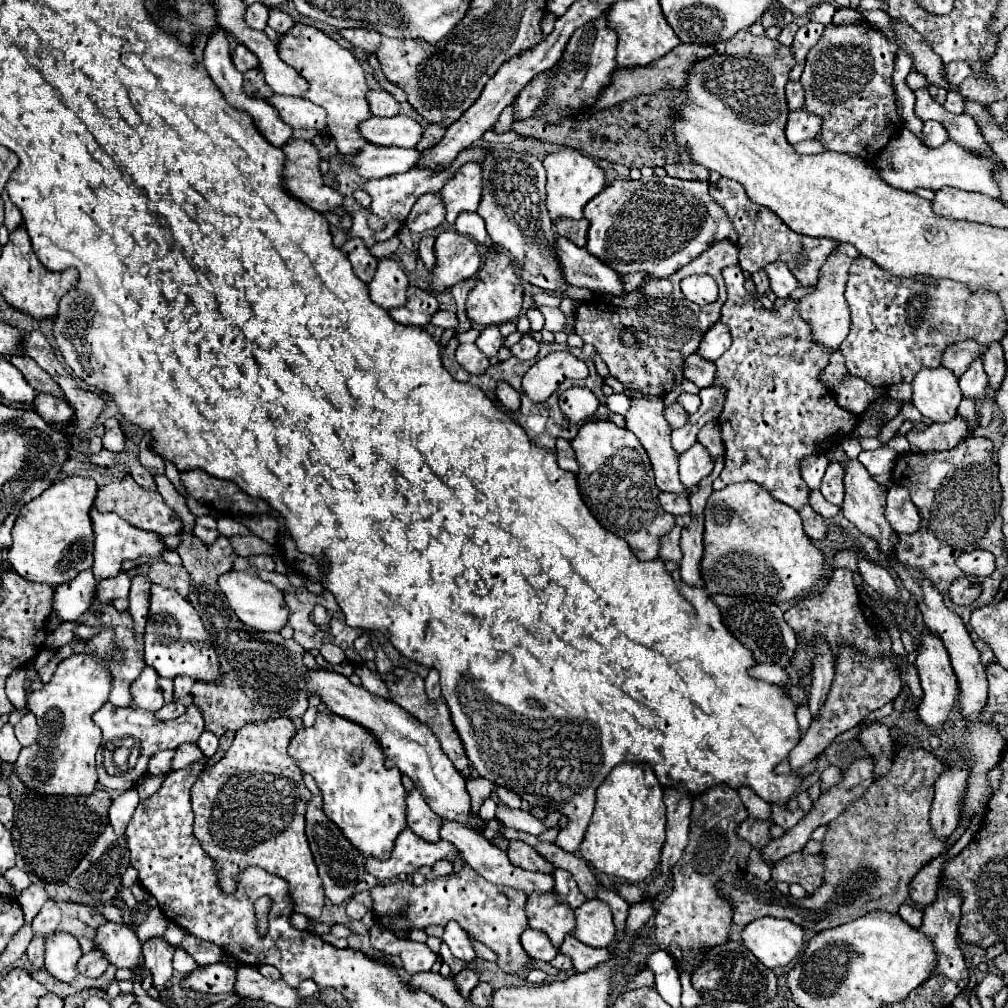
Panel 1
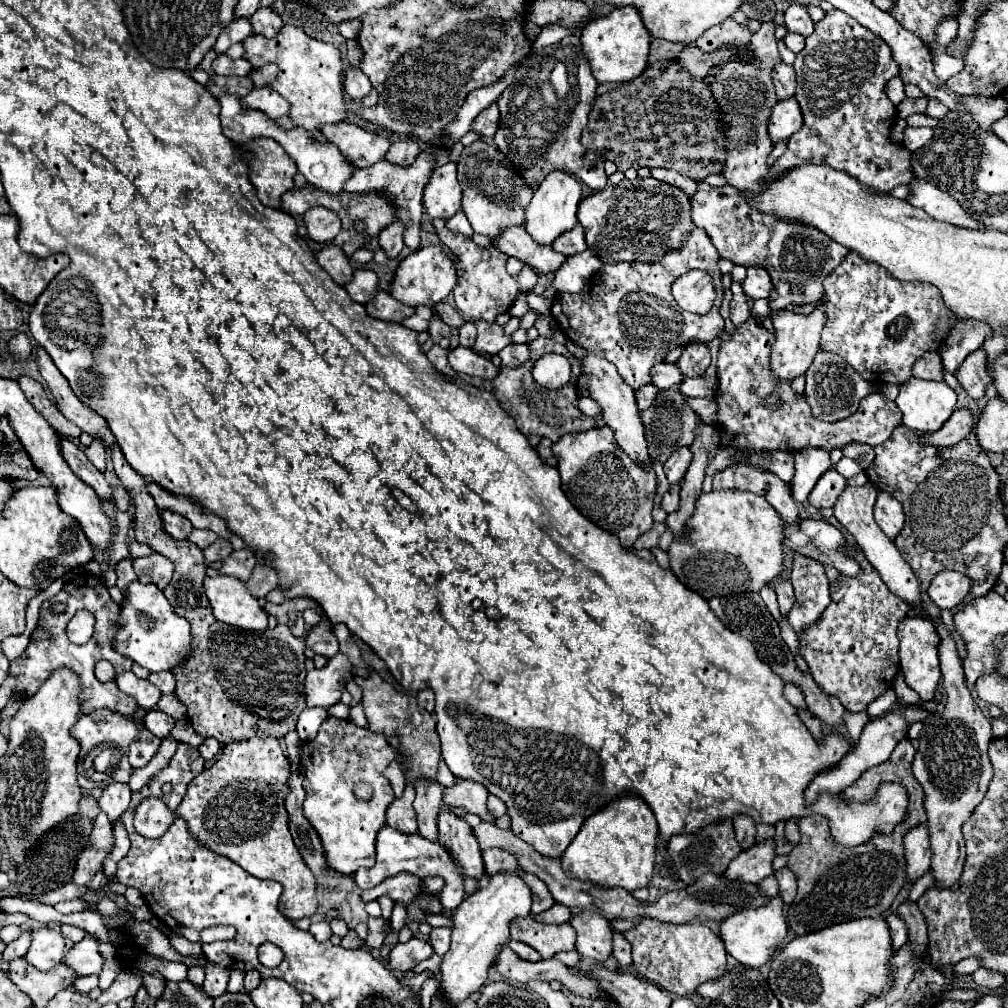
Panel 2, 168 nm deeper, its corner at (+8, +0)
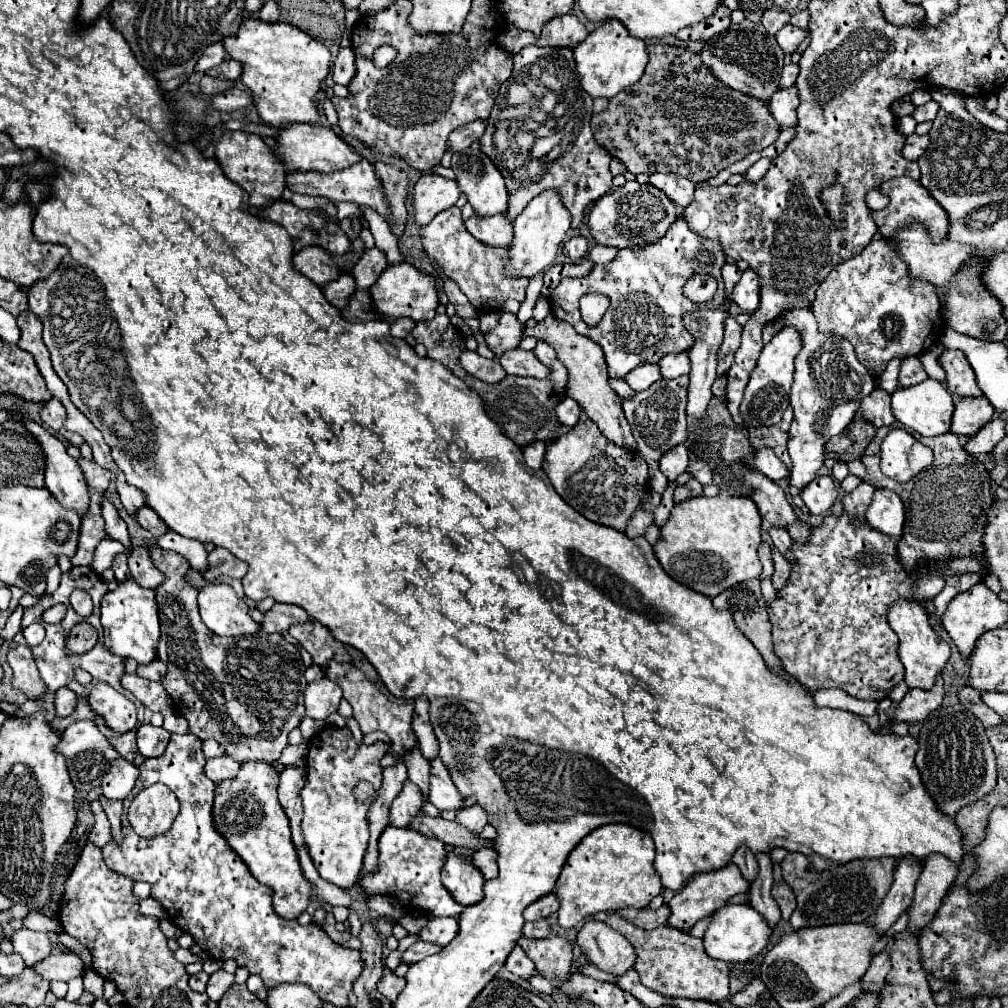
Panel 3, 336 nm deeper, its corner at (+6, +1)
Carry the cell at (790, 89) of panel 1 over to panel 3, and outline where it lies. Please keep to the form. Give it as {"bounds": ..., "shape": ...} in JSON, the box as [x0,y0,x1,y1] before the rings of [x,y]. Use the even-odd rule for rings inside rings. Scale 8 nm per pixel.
{"bounds":[780,63,800,87],"shape":[[[794,63],[786,65],[784,71],[782,71],[782,77],[780,77],[780,87],[792,87],[796,83],[798,73],[800,73],[800,67],[798,65],[794,65]]]}

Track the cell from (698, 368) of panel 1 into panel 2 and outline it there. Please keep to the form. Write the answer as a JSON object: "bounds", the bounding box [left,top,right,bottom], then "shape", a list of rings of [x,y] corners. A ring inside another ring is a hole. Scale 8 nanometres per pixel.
{"bounds":[652,364,686,390],"shape":[[[656,364],[656,368],[652,368],[652,382],[654,386],[658,386],[660,390],[678,386],[682,380],[686,380],[686,376],[682,374],[682,370],[678,368],[678,364]]]}

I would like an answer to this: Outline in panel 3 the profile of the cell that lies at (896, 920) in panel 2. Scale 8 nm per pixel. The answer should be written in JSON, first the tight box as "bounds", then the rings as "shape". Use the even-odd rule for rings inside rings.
{"bounds":[862,947,890,993],"shape":[[[886,947],[882,953],[878,953],[872,959],[872,963],[870,963],[870,967],[868,967],[868,971],[866,971],[864,979],[862,979],[862,993],[878,993],[882,989],[884,979],[886,979],[886,971],[890,971],[888,953],[890,951]]]}

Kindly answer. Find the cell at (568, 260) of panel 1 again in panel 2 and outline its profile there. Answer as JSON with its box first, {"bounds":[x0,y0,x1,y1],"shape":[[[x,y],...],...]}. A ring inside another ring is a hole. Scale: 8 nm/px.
{"bounds":[492,228,568,274],"shape":[[[508,228],[504,230],[504,236],[492,242],[498,250],[506,252],[506,256],[522,260],[524,264],[538,270],[538,274],[556,272],[568,260],[566,254],[556,252],[552,246],[538,244],[528,232],[524,232],[524,228]]]}

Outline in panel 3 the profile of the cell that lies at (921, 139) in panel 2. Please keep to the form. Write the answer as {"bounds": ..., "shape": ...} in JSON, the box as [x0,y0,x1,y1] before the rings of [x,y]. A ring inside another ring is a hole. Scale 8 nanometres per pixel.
{"bounds":[902,133,930,161],"shape":[[[916,133],[908,135],[906,137],[906,145],[902,149],[902,157],[908,159],[908,161],[918,161],[924,155],[928,143],[930,143],[928,135],[916,135]]]}

